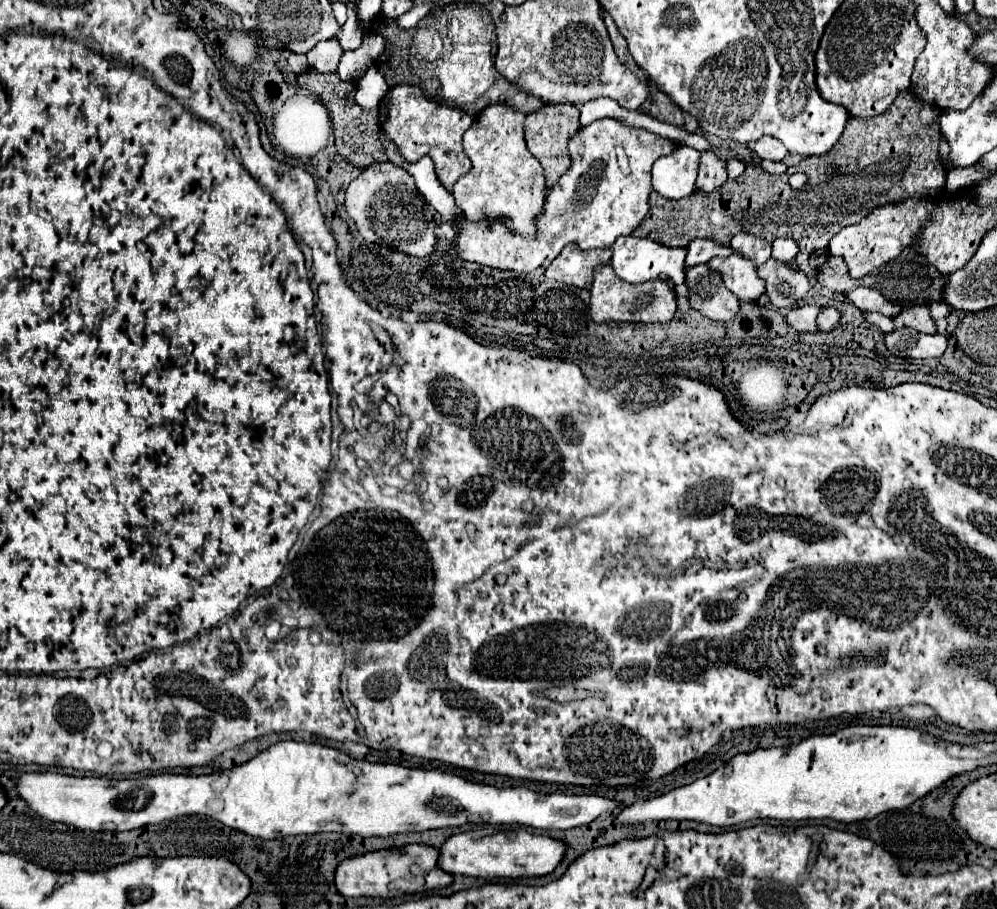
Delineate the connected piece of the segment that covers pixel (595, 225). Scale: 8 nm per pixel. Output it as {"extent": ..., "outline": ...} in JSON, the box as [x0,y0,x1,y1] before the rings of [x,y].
{"extent":[454,118,674,274],"outline":[[[604,118],[580,128],[568,146],[572,168],[548,192],[548,204],[544,206],[544,216],[540,216],[540,236],[534,242],[520,240],[520,236],[500,228],[500,224],[466,224],[462,220],[454,240],[460,258],[526,274],[550,264],[568,242],[578,244],[582,250],[610,248],[618,236],[630,234],[646,218],[650,170],[660,156],[674,150],[672,140]]]}

